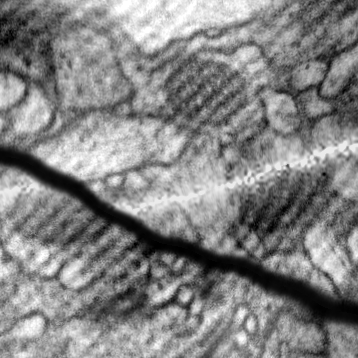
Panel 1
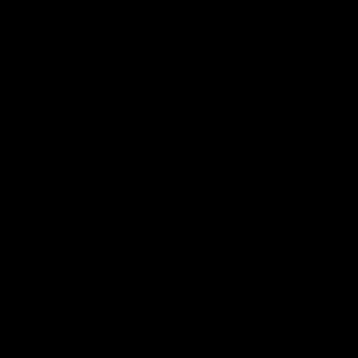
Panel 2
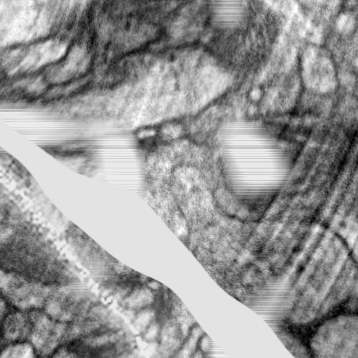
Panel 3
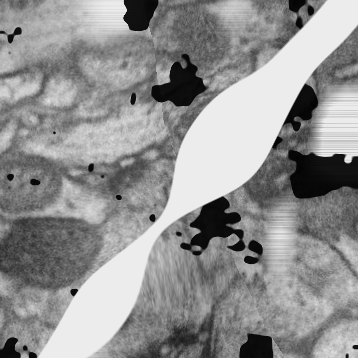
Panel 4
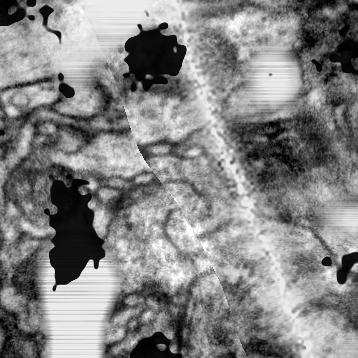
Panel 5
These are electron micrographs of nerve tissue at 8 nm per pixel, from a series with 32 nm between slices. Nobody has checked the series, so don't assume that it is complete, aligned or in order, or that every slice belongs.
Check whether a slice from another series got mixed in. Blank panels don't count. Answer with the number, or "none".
none

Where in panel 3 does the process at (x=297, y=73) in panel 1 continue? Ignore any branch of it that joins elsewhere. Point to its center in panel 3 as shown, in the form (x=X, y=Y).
(x=344, y=23)

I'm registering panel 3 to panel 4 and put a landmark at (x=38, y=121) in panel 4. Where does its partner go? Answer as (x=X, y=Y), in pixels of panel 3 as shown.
(x=45, y=91)

